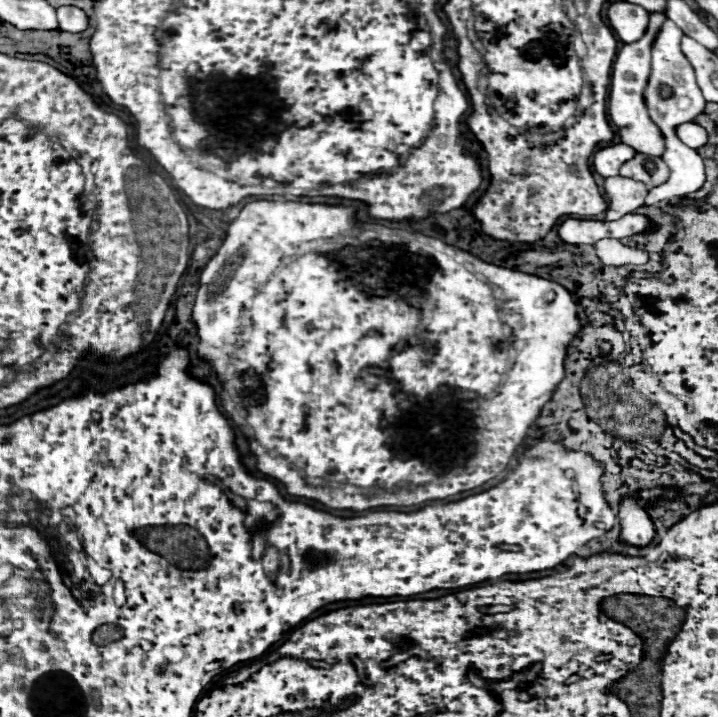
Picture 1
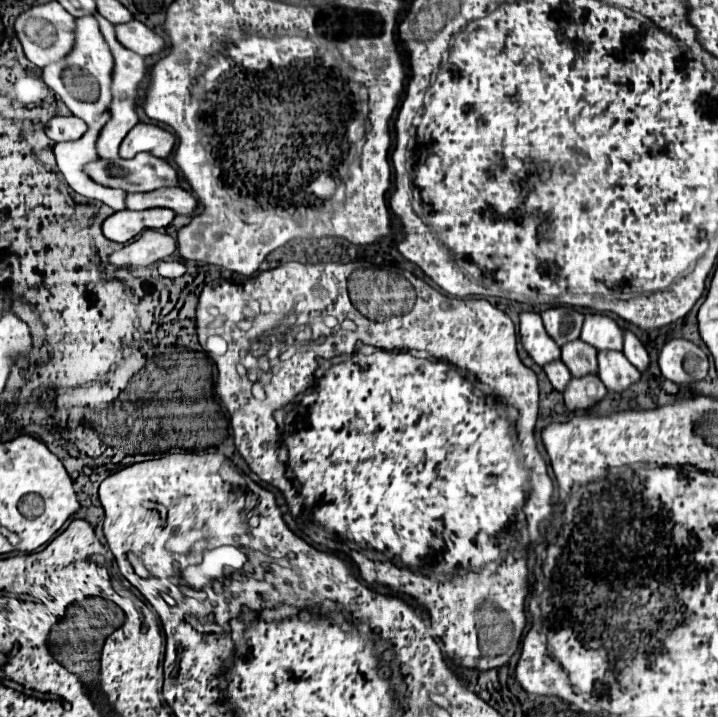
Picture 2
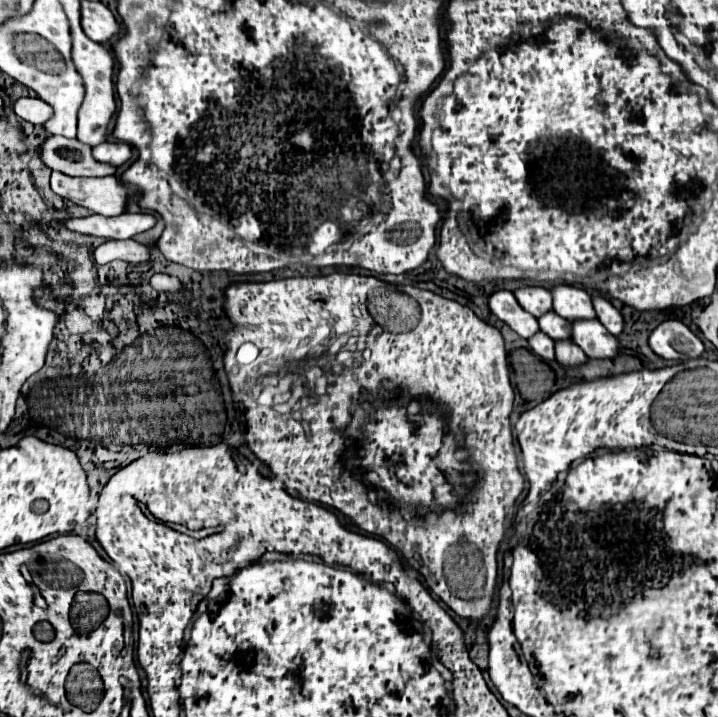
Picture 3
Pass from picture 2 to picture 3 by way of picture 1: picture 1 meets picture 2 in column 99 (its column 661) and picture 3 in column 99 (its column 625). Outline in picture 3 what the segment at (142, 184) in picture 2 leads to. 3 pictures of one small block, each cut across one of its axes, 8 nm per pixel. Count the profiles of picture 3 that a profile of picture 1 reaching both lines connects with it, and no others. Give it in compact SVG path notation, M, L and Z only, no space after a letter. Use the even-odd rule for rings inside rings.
M64 136L46 138L40 144L40 158L50 170L58 170L74 178L112 176L116 172L114 166L96 162L92 158L92 148L88 148L88 144L80 144L78 140Z

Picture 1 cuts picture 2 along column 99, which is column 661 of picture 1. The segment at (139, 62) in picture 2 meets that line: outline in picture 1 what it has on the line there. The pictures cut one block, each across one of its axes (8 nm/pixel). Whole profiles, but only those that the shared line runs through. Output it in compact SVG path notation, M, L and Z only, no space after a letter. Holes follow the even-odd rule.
M650 14L642 40L632 44L622 44L618 48L614 64L612 64L612 78L608 88L608 118L616 126L620 142L626 146L632 146L636 152L644 152L650 156L662 156L664 152L662 134L658 132L658 126L650 120L644 106L644 86L648 80L648 70L650 70L650 44L662 20L664 20L664 14Z

